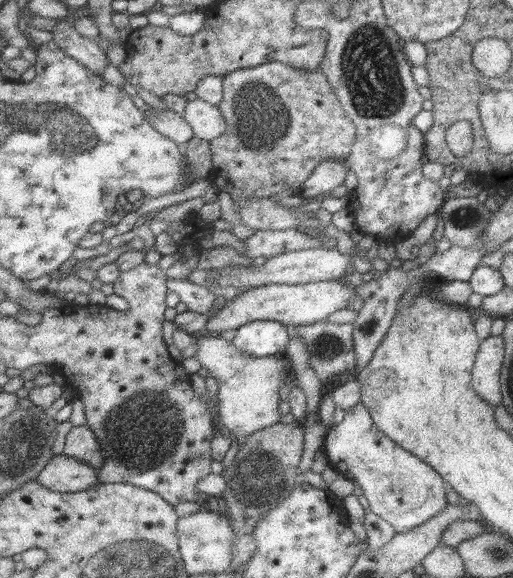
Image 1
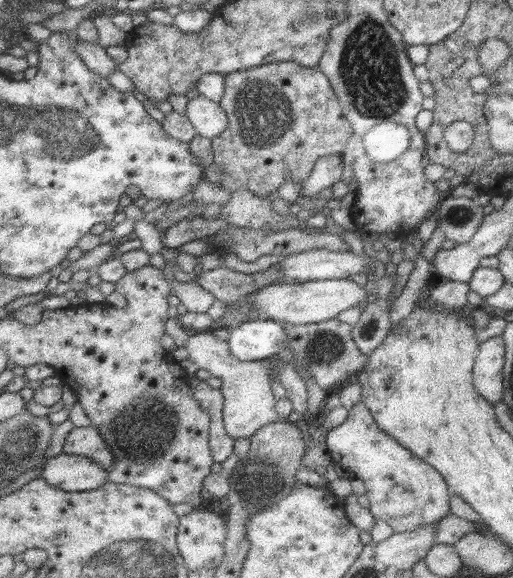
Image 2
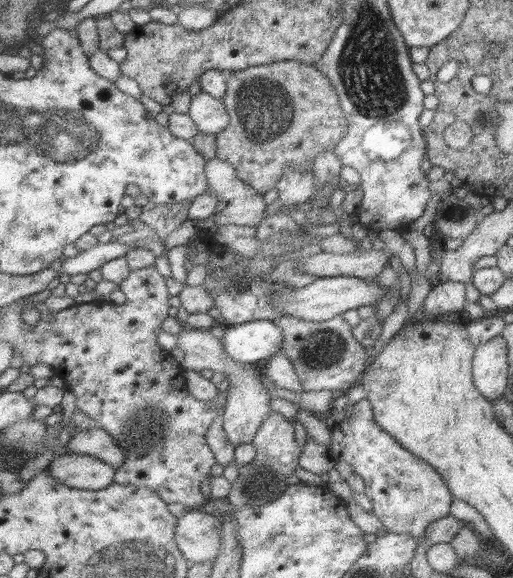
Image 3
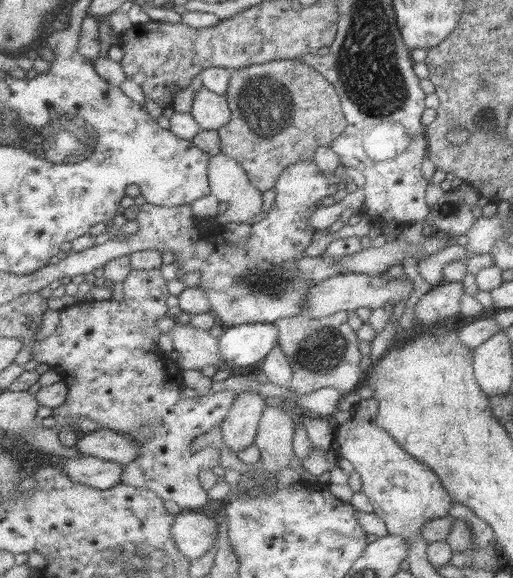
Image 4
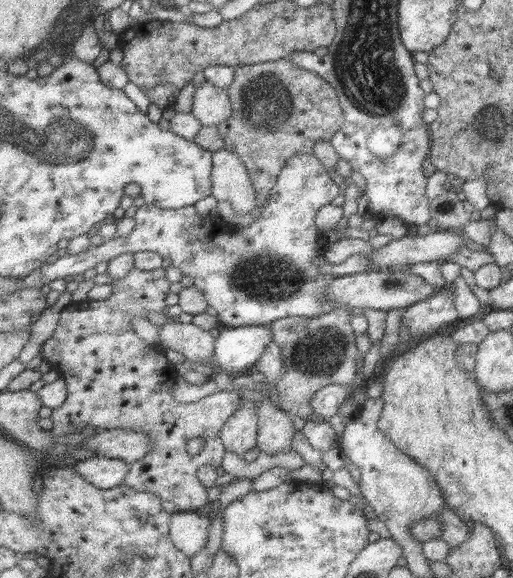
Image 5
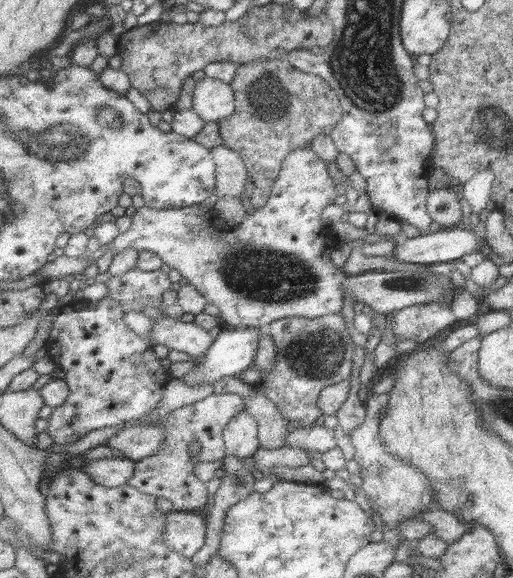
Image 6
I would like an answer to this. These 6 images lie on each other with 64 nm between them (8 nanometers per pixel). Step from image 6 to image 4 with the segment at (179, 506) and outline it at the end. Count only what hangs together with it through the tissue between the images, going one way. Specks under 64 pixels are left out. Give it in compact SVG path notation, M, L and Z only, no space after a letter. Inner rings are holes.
M136 270L123 282L124 296L121 301L109 299L102 302L88 300L75 302L60 311L60 323L49 337L34 343L32 359L37 363L47 364L56 371L61 380L68 384L67 402L55 413L63 418L64 425L72 425L78 416L94 420L99 427L130 434L140 442L140 455L132 463L124 465L121 475L123 484L137 488L153 489L163 500L172 500L185 510L197 511L209 502L208 491L203 490L199 474L221 465L221 451L215 446L205 446L198 452L191 450L191 442L207 434L217 425L221 425L233 408L239 394L233 391L217 392L205 397L183 398L181 389L184 385L184 369L179 360L173 360L169 352L159 348L155 340L147 336L147 331L155 327L159 318L165 317L169 288L162 270ZM65 416L70 420L65 421Z

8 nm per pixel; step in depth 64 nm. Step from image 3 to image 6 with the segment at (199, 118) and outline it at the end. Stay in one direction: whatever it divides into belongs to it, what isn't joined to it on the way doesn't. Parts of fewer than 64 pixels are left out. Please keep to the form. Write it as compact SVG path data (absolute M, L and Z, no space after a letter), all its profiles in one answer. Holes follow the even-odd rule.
M205 76L194 92L194 109L207 123L229 118L236 111L236 92L232 84Z

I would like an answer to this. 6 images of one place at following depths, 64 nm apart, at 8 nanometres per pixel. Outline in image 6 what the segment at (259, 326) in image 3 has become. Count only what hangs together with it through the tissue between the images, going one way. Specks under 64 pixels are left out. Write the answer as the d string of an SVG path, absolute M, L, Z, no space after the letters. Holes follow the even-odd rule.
M225 327L222 334L216 338L205 358L195 361L197 368L189 371L183 378L189 386L203 386L213 384L223 376L237 377L247 368L254 367L257 353L260 351L261 332L254 327L230 328Z

